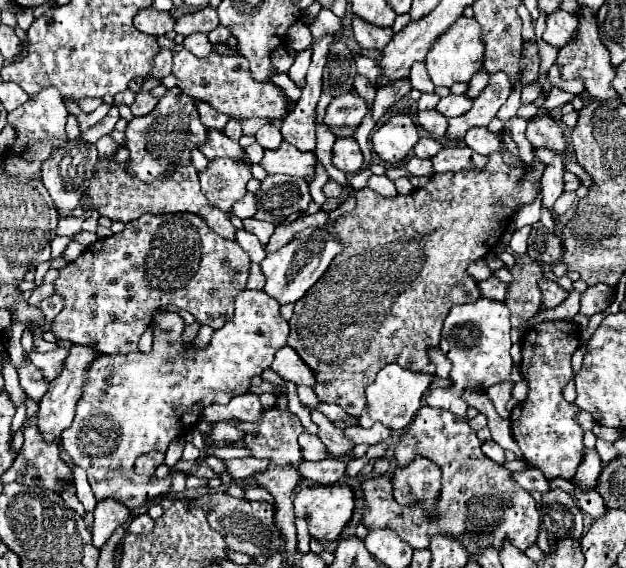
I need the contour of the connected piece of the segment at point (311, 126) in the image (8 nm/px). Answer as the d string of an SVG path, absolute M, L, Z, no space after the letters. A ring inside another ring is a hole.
M325 36L321 42L313 46L313 60L307 72L307 84L301 88L301 98L295 102L293 110L281 122L283 138L299 150L313 152L315 138L317 138L317 124L315 124L315 108L321 96L321 74L327 60L327 48L333 36Z

